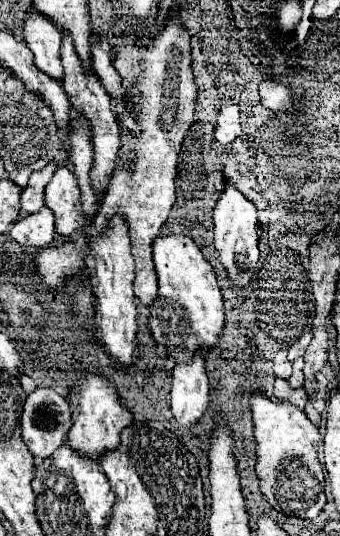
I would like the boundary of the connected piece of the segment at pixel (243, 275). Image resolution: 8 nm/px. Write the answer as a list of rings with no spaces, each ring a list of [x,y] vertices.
[[[226,181],[224,191],[218,197],[216,207],[214,207],[214,245],[218,249],[220,261],[226,267],[230,279],[240,287],[246,287],[258,271],[260,233],[262,233],[262,227],[260,227],[260,221],[256,217],[256,205],[250,199],[246,199],[232,183]]]

